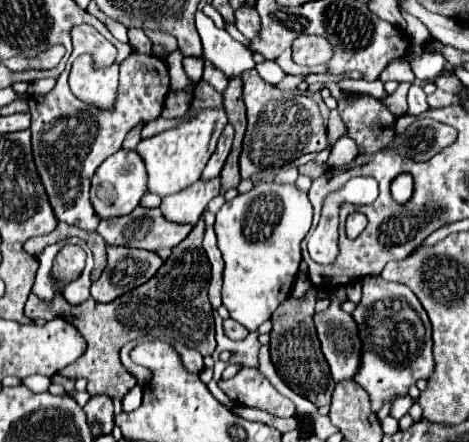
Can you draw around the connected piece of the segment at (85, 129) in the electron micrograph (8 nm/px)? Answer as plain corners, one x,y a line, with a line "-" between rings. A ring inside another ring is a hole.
88,24
74,26
70,30
70,36
72,36
73,50
64,71
58,76
56,88
46,96
30,96
30,100
28,100
30,114
32,114
32,126
30,126
32,152
34,152
38,176
42,180
42,186
54,208
56,218
60,222
72,224
82,230
96,230
100,218
94,216
92,204
88,200
90,178
92,178
94,170
110,154
120,150
124,136
136,124
140,124
140,122
148,124
162,116
164,98
170,88
170,78
168,78
166,62
162,62
158,56
144,56
144,54
132,52
120,64
118,100
116,100
114,110
102,112
102,110
96,110
94,106
86,106
70,92
70,86
66,82
72,62
77,56
90,53
96,63
103,66
103,62
114,62
117,52
113,44
-
74,116
76,116
76,120
70,120
-
80,116
88,118
88,120
80,120

